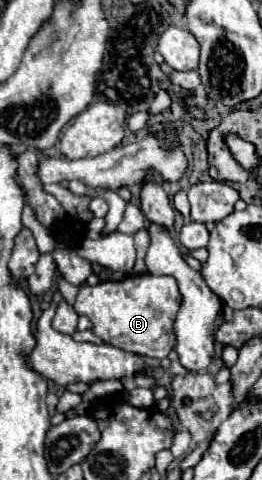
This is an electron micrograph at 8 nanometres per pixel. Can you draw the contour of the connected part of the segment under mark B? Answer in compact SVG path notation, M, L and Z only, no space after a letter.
M134 274L124 280L106 280L96 286L82 284L74 302L74 310L80 316L88 316L92 332L106 344L136 352L148 358L166 358L176 346L174 320L180 308L178 284L172 276Z

